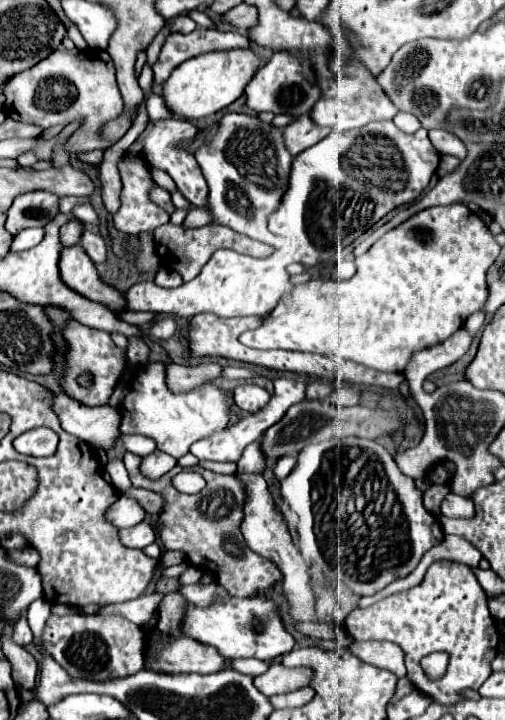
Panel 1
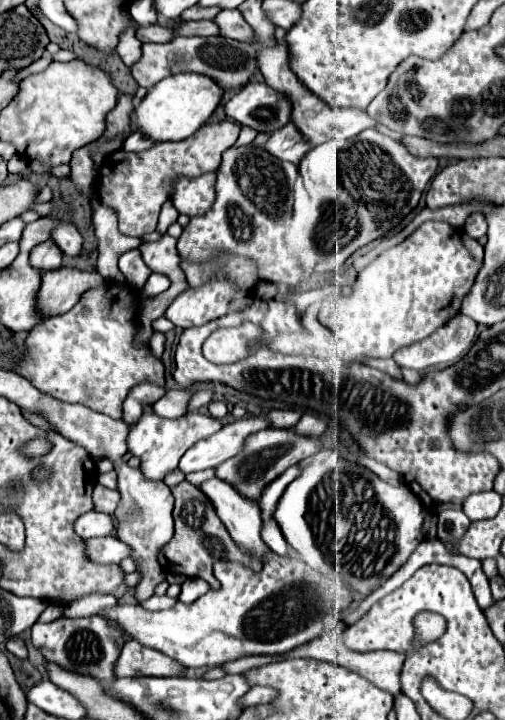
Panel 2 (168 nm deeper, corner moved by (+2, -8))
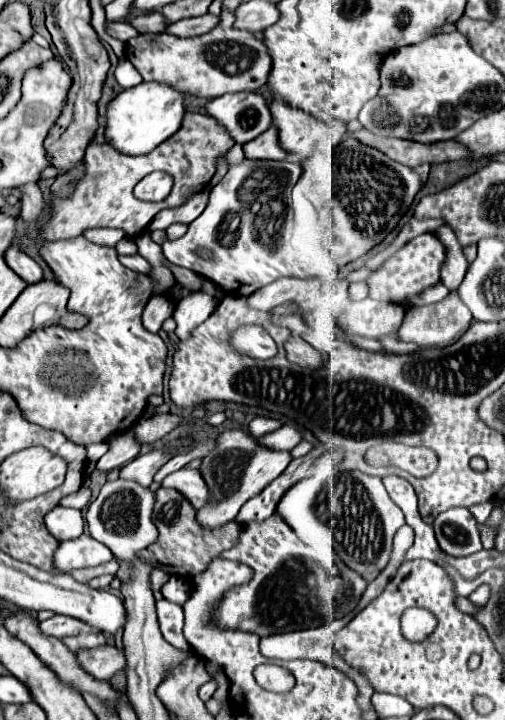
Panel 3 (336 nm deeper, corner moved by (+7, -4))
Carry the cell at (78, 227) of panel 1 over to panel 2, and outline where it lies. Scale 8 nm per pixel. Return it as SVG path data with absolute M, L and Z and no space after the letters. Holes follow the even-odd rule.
M47 239L39 245L35 245L35 249L31 249L29 265L33 269L39 269L41 273L47 273L47 271L61 267L61 257L63 257L63 253L59 253L59 247L51 239Z

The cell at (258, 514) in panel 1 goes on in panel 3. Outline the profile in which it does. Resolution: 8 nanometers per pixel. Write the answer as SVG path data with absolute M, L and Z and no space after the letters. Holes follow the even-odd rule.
M180 469L170 473L162 481L162 487L178 489L194 505L194 509L202 509L206 507L206 501L210 501L210 491L206 489L206 481L202 481L198 469Z

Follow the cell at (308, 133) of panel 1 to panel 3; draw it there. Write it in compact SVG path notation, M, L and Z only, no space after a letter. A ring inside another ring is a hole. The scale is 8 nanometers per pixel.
M272 125L266 133L258 135L254 141L248 141L244 145L244 153L246 153L248 159L276 159L276 161L282 161L282 159L288 157L288 153L280 145L276 125Z

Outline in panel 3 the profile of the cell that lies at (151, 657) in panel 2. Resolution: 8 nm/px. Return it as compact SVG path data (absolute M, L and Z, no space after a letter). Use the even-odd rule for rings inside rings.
M102 645L92 651L78 651L76 657L84 671L104 681L112 679L118 671L126 669L124 649L118 649L116 645Z

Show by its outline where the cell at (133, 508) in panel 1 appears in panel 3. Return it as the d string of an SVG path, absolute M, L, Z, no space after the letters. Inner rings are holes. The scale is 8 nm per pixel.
M56 507L46 515L46 527L48 531L60 539L74 539L78 535L84 533L86 521L84 521L84 513L78 509L68 509L68 507Z

